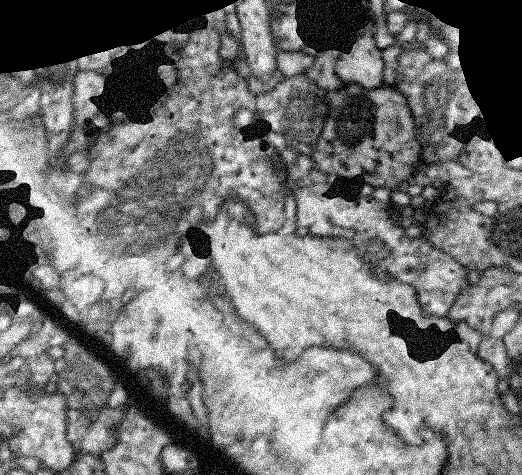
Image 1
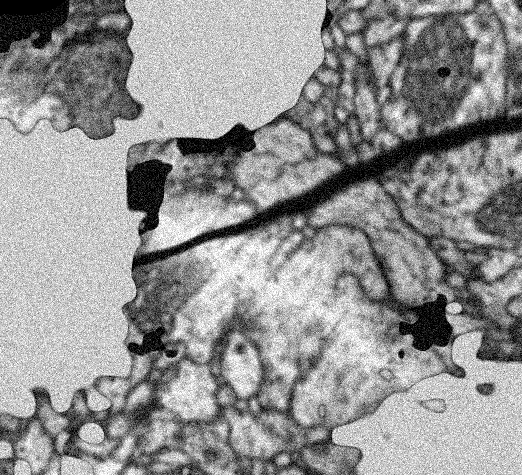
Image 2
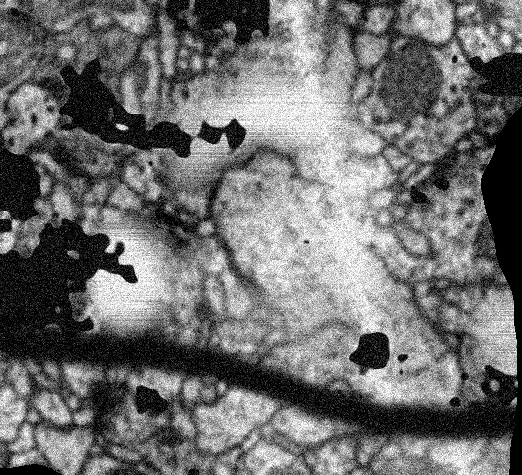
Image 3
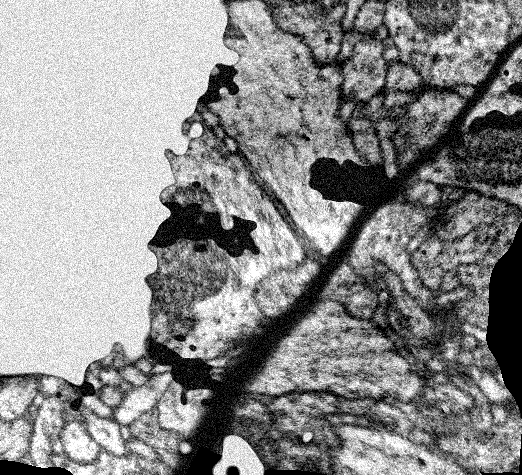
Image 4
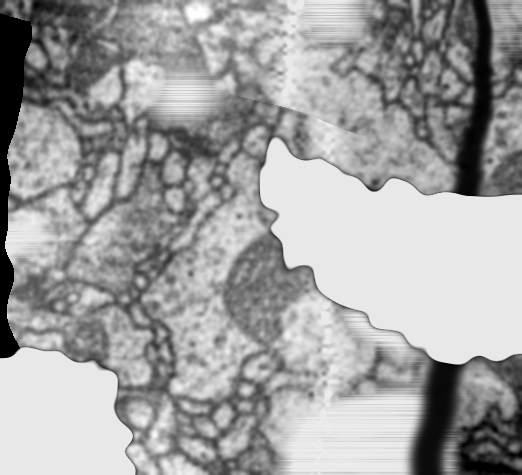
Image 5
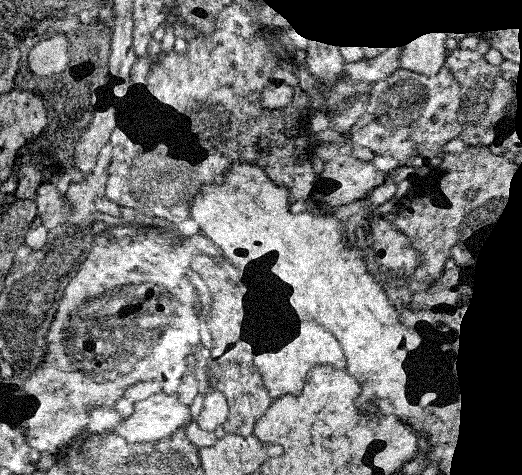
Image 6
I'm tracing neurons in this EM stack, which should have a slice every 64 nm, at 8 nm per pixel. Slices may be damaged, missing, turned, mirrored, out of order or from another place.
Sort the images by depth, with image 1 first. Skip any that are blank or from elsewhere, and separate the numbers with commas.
1, 6, 3, 2, 5, 4

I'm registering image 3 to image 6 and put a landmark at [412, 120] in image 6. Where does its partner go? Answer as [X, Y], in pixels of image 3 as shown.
[425, 106]

